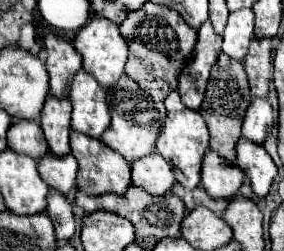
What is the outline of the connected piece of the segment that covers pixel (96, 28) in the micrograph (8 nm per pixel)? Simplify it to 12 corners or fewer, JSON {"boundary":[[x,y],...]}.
{"boundary":[[90,19],[74,47],[84,69],[110,89],[128,45],[116,23]]}

